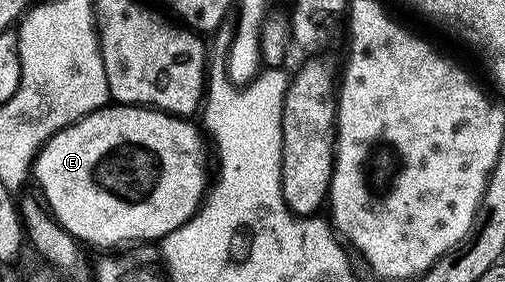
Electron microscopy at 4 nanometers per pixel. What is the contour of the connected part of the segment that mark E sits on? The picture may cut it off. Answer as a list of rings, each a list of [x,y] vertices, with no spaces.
[[[104,106],[95,112],[91,112],[68,128],[62,128],[61,131],[53,134],[43,143],[43,149],[39,151],[33,165],[33,180],[39,183],[39,188],[43,191],[42,203],[47,211],[55,217],[57,223],[83,246],[92,244],[95,248],[115,250],[118,249],[115,248],[118,244],[139,244],[142,240],[162,241],[163,237],[168,236],[173,230],[177,230],[190,216],[199,211],[199,205],[203,203],[209,191],[209,172],[207,176],[209,144],[201,131],[200,125],[191,123],[195,122],[181,116],[170,116],[168,112],[158,112],[157,109],[146,106]]]

